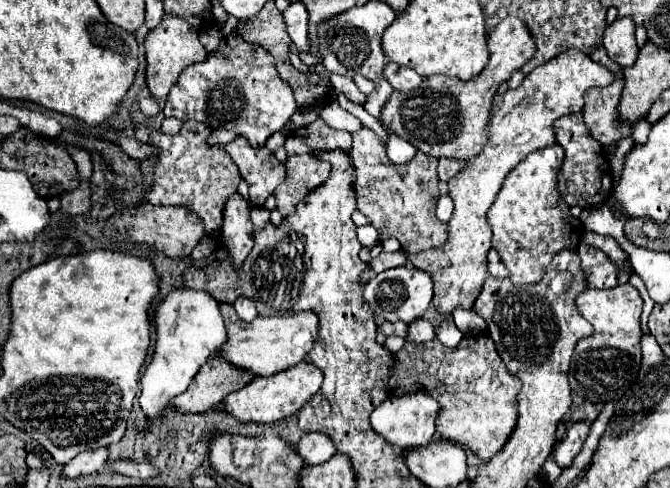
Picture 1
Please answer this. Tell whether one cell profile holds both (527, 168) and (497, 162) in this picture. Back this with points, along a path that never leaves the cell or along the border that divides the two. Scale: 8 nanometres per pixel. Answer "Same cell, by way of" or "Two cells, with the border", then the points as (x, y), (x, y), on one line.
Two cells, with the border (491, 242), (493, 233), (487, 220), (487, 214), (502, 188), (504, 179), (530, 153), (556, 144)

